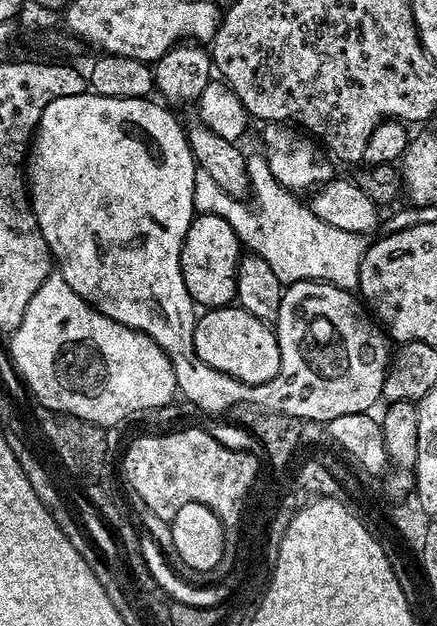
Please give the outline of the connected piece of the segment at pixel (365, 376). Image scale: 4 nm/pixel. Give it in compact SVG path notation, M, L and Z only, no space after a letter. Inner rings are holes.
M85 92L74 96L62 96L50 104L46 104L46 112L42 112L40 123L36 125L30 153L26 159L26 181L32 199L32 211L38 220L38 228L46 240L49 252L52 253L59 274L66 280L66 284L70 284L70 288L74 288L74 292L78 292L78 296L82 296L88 301L89 306L94 306L106 316L110 316L110 320L118 320L118 324L126 324L130 328L150 336L150 340L157 342L172 362L179 397L181 399L184 397L190 405L197 406L198 409L205 410L208 414L227 415L230 407L233 406L257 406L259 410L269 410L272 414L285 414L291 418L301 419L305 423L326 424L330 420L334 420L334 416L369 413L373 409L371 406L376 401L379 403L382 398L382 384L390 361L390 339L387 333L374 321L373 315L366 309L363 301L353 291L343 290L329 282L294 282L285 289L282 304L278 308L278 316L274 323L280 349L280 367L269 382L251 386L237 378L229 378L226 372L218 372L218 368L210 368L210 364L206 364L197 356L192 345L194 344L198 307L193 302L190 292L186 292L186 284L182 280L180 253L182 252L182 244L186 240L186 232L194 217L194 176L198 167L190 152L188 135L182 122L180 126L179 120L172 115L175 113L167 105L161 104L159 101L156 101L157 103L152 101L151 97L111 98Z

